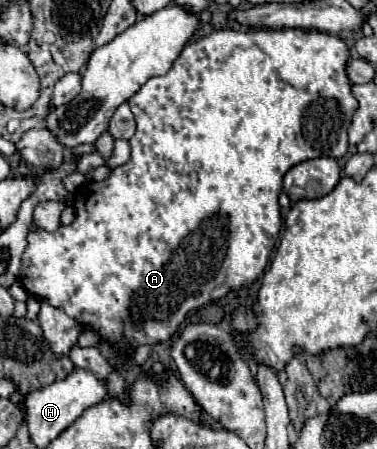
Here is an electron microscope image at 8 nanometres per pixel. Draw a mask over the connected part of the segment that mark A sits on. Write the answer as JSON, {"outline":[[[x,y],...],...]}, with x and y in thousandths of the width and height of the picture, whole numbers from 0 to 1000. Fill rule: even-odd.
{"outline":[[[602,62],[570,67],[554,80],[501,94],[443,165],[395,174],[369,196],[369,205],[353,209],[353,223],[342,223],[342,236],[363,267],[363,294],[342,312],[347,356],[326,370],[310,370],[284,401],[231,405],[199,428],[199,490],[188,499],[162,503],[146,517],[77,517],[77,543],[61,566],[50,615],[66,646],[98,664],[125,664],[141,682],[167,686],[188,708],[241,726],[247,735],[263,735],[273,753],[289,753],[289,762],[321,762],[332,753],[358,775],[374,766],[416,766],[448,757],[491,713],[501,690],[538,686],[560,668],[597,659],[607,646],[666,633],[703,601],[740,530],[745,472],[735,437],[751,419],[756,383],[804,356],[846,347],[905,352],[920,339],[920,285],[931,276],[936,249],[947,245],[947,223],[931,209],[931,178],[915,160],[926,129],[926,107],[899,80],[862,71],[814,71],[798,62],[682,71],[629,71]]]}

